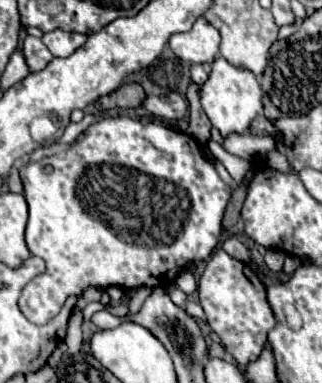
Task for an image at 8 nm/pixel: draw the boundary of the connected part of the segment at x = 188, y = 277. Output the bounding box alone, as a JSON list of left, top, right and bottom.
[175,271,197,295]

